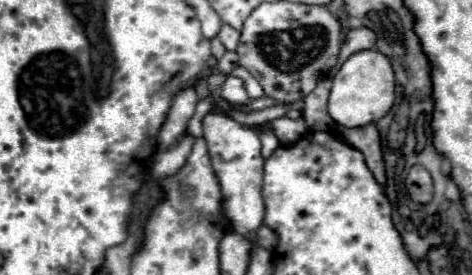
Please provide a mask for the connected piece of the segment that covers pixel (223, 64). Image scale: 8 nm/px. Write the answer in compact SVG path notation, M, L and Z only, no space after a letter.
M224 52L224 56L218 62L218 72L224 76L230 76L230 72L238 66L238 54L236 52Z

